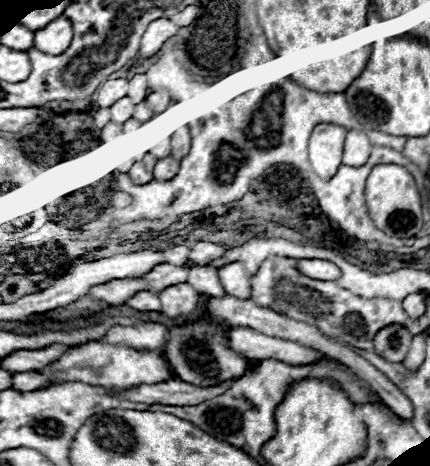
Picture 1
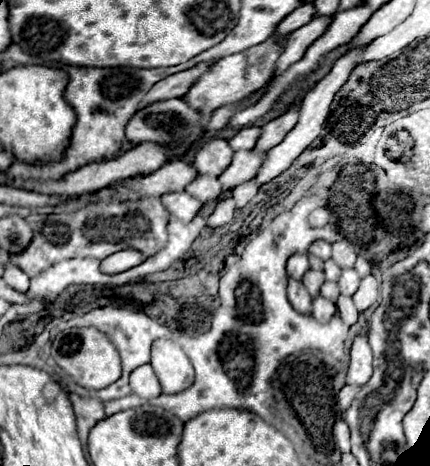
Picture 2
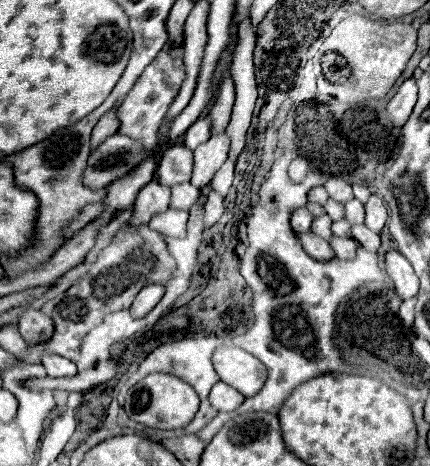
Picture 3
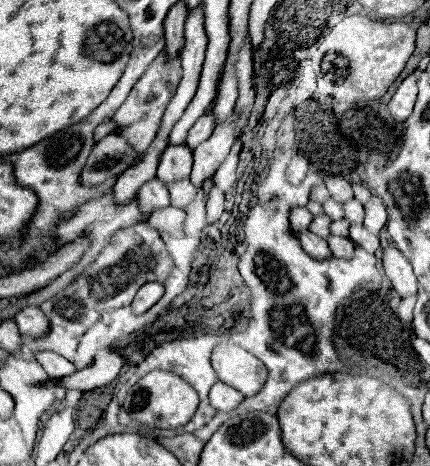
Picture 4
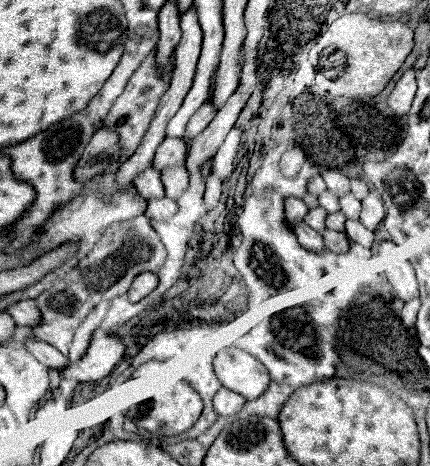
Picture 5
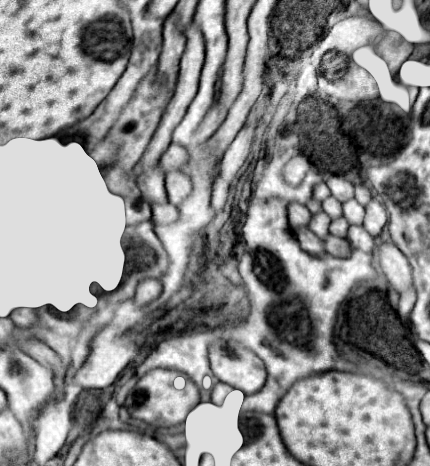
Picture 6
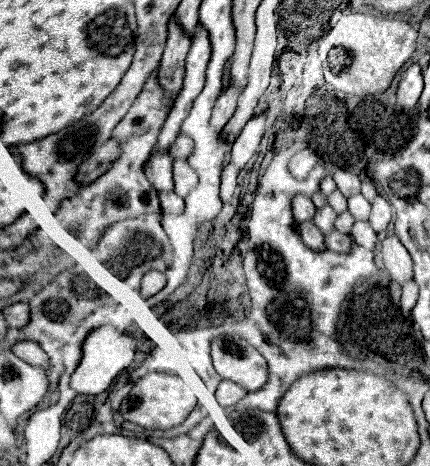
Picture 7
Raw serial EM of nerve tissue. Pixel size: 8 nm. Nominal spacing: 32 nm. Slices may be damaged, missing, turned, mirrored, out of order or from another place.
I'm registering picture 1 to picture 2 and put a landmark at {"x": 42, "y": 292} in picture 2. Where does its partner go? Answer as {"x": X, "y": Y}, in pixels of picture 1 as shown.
{"x": 398, "y": 283}

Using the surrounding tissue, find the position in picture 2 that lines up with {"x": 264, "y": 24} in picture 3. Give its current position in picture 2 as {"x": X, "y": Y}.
{"x": 358, "y": 73}

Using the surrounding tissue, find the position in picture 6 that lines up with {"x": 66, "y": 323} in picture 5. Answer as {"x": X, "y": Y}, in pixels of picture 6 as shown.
{"x": 69, "y": 329}

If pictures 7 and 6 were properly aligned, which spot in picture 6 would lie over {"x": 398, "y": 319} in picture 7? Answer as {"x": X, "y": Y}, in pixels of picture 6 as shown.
{"x": 395, "y": 322}

